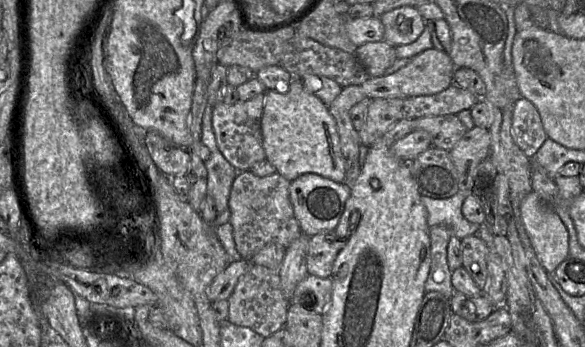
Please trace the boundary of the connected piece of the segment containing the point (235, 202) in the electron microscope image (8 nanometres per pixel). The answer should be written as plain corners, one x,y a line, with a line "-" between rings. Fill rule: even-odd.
244,170
234,179
228,202
229,223
233,227
235,245
242,259
251,260
270,243
287,248
302,234
289,198
290,184
289,180
277,172
259,177
250,170

